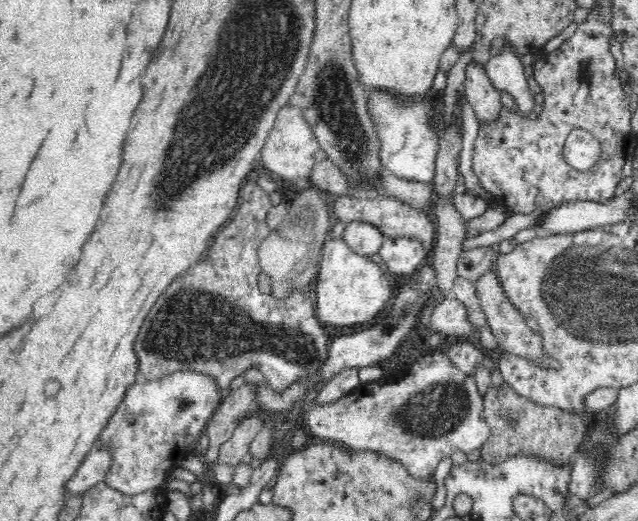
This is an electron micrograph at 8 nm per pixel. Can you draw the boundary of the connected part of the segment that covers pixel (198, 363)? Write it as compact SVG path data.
M244 181L243 185L240 187L236 205L234 210L231 212L229 219L213 234L213 239L209 244L207 251L199 258L197 264L191 264L190 269L186 269L186 273L182 277L176 277L170 287L156 299L154 307L150 309L150 313L146 315L146 319L142 321L142 327L140 331L136 333L134 337L134 343L132 345L132 350L134 350L134 356L136 356L136 374L141 379L156 379L166 373L172 372L196 372L200 376L206 376L210 378L210 382L214 382L214 386L218 389L226 389L230 386L230 383L244 375L248 369L258 369L261 371L265 378L271 383L272 387L276 389L282 389L286 387L290 381L298 379L300 375L306 375L306 373L312 373L316 371L324 357L326 357L327 341L326 333L324 332L323 324L318 318L314 316L314 311L312 308L312 297L310 297L307 290L299 290L296 294L287 295L275 295L264 293L259 286L259 275L263 271L260 266L260 246L262 242L272 233L270 228L266 225L266 215L268 209L270 209L271 204L269 200L269 195L264 192L257 183L252 181Z

